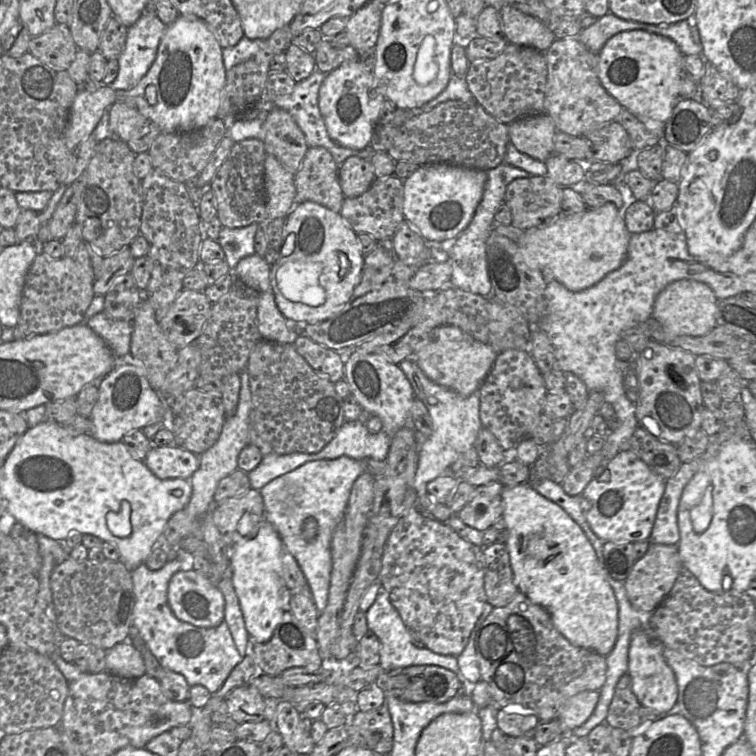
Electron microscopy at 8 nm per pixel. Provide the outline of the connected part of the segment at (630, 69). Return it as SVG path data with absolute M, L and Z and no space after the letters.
M627 30L612 36L598 53L598 77L605 90L624 108L638 117L646 127L660 134L660 145L663 150L668 144L664 140L665 124L681 98L679 98L679 83L684 76L684 55L676 43L665 36L644 30Z

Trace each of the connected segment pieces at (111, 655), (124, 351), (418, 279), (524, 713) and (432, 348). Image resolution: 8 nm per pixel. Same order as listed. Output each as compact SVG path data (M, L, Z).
M129 641L117 643L106 651L106 670L112 675L136 679L146 673L141 653Z
M101 312L87 319L85 323L106 343L117 361L132 359L130 354L132 322L113 320Z
M450 260L432 262L421 266L410 280L411 288L423 291L438 291L453 287L450 283L453 266Z
M515 704L498 709L496 719L497 728L513 737L533 738L540 723L544 723L534 710Z
M441 325L433 329L427 344L413 359L431 381L466 397L479 390L497 355L490 346L477 341L459 327Z

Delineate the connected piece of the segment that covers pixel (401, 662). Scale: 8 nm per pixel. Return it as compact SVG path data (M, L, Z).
M381 590L374 603L367 610L367 626L379 639L380 642L380 662L379 665L386 671L406 668L417 665L437 665L459 673L457 657L440 655L428 648L416 647L408 633L408 627L402 621L398 611L393 607L389 600L389 595L385 590Z

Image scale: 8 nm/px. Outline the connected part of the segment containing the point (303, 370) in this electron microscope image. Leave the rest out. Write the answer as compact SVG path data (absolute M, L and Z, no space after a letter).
M261 339L250 352L247 372L252 398L249 415L249 444L256 446L263 456L317 453L334 438L344 424L343 398L336 392L334 383L315 372L292 344Z

